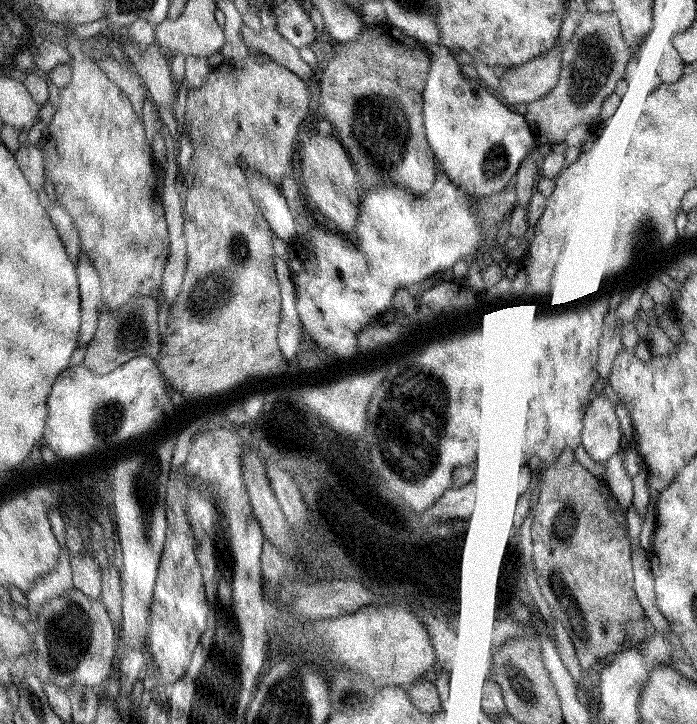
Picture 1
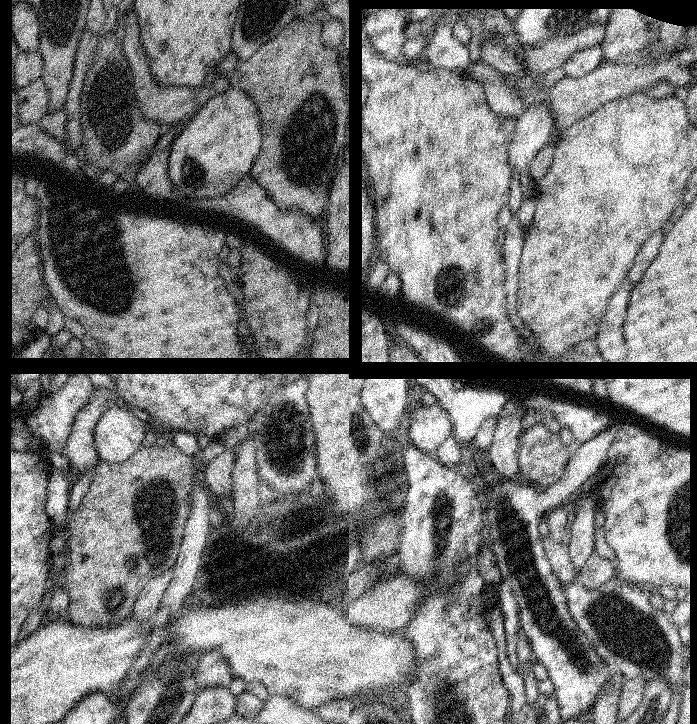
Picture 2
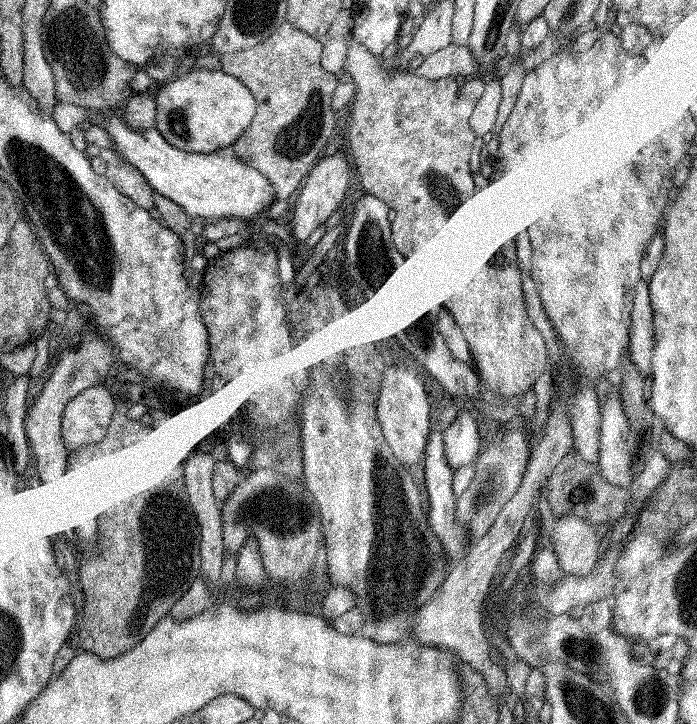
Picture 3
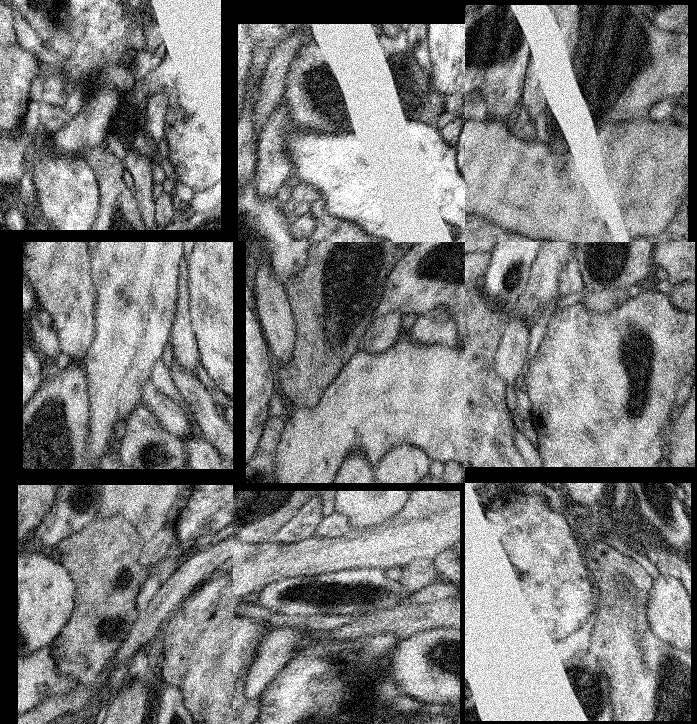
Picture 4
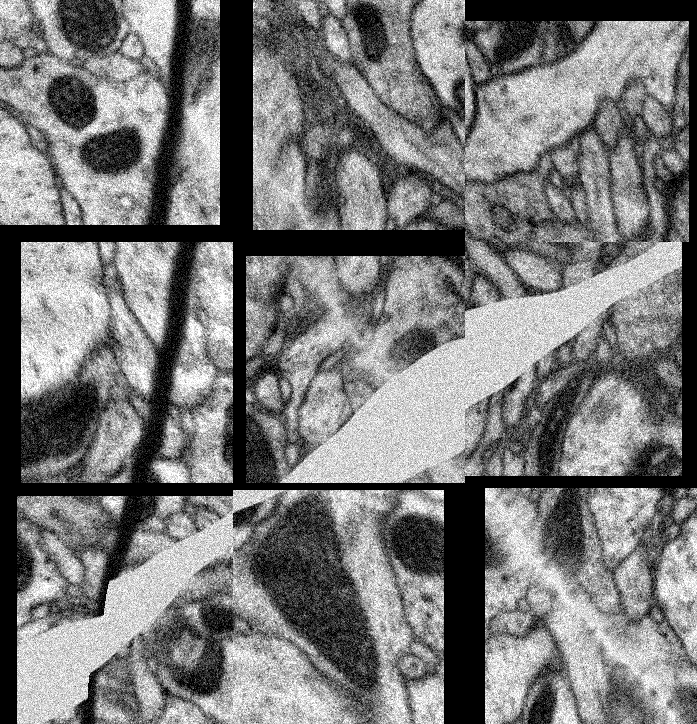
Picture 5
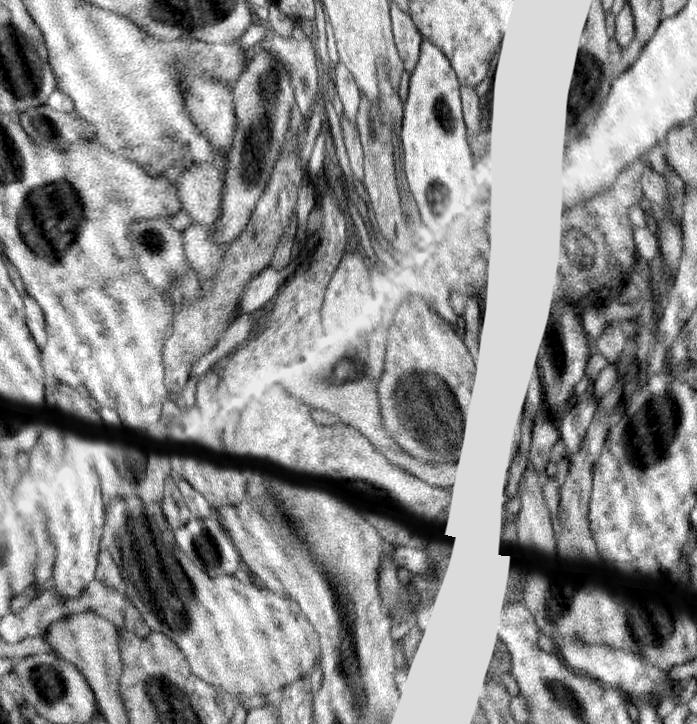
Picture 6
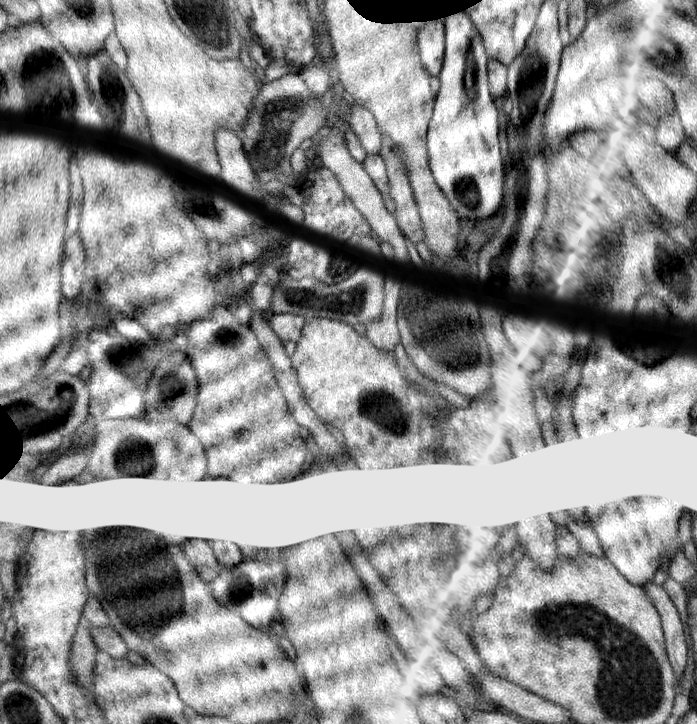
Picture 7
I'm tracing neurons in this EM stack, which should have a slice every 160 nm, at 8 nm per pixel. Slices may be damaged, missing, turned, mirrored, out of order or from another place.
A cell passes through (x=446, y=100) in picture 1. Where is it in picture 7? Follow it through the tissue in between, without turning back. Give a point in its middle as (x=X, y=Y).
(x=464, y=129)

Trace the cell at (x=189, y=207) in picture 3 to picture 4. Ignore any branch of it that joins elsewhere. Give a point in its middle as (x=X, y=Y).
(x=367, y=183)

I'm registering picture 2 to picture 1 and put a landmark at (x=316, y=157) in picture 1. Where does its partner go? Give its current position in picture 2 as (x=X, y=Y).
(x=366, y=191)

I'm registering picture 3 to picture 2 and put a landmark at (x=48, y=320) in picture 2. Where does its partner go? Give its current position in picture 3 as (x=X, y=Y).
(x=47, y=304)

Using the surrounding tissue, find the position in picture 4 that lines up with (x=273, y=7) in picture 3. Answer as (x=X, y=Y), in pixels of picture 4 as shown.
(x=99, y=497)

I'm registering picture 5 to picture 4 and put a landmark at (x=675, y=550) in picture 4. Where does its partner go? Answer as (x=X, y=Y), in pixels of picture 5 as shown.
(x=306, y=349)

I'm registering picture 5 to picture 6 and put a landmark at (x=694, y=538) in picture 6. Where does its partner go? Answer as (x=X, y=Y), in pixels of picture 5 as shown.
(x=679, y=515)

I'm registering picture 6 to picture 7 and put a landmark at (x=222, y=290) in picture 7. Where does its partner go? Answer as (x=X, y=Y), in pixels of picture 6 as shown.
(x=168, y=369)

